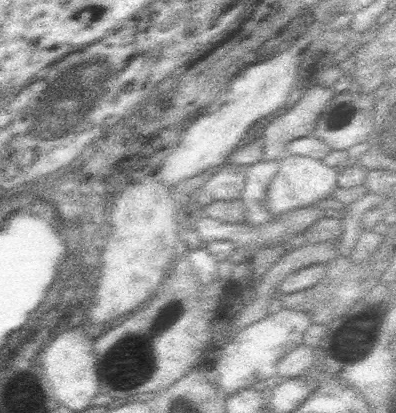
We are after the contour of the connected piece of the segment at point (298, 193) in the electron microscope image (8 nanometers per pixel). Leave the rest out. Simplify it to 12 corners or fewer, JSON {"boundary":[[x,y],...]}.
{"boundary":[[310,156],[280,162],[268,192],[272,216],[330,196],[334,168]]}

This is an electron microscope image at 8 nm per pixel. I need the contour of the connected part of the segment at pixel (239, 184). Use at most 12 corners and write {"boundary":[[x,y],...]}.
{"boundary":[[226,164],[204,192],[212,200],[236,200],[246,184],[246,166]]}

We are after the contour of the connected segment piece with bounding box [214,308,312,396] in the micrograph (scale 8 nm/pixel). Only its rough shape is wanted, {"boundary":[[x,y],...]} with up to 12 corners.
{"boundary":[[284,308],[236,333],[216,355],[232,396],[268,380],[303,344],[310,312]]}

